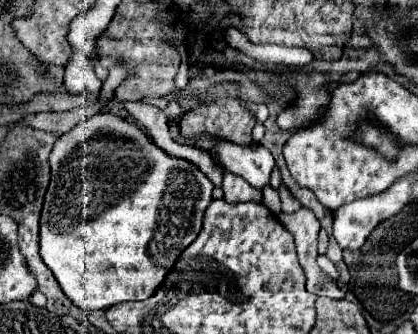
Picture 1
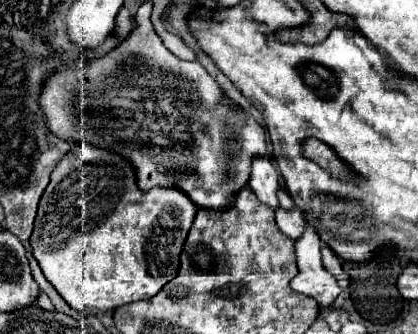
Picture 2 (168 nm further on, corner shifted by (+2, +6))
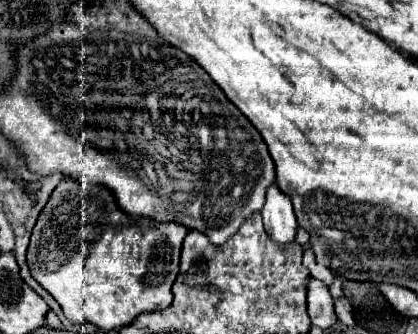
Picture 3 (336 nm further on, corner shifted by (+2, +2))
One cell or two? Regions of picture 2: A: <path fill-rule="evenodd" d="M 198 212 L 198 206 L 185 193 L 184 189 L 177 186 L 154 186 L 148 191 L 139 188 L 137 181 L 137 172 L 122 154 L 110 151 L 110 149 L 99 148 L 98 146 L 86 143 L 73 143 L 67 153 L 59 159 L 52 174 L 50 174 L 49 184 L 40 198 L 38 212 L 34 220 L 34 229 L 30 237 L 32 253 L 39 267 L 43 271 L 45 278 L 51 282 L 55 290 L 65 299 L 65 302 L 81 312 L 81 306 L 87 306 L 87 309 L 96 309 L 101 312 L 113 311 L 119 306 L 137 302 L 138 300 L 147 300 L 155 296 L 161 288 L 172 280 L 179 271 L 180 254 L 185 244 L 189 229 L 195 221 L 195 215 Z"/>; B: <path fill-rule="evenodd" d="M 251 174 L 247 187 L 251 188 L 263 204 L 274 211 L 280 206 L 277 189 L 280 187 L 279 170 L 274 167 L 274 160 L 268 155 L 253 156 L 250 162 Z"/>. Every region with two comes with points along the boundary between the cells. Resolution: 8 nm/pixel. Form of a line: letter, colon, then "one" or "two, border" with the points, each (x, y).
A: one
B: one

